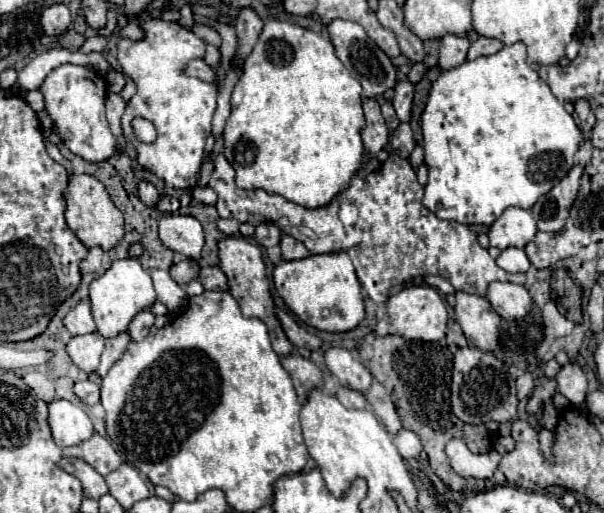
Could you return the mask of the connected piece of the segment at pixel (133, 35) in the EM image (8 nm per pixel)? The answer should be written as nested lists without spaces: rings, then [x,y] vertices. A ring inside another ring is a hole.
[[[136,17],[125,28],[120,29],[122,37],[129,37],[133,41],[137,41],[144,37],[143,29],[141,29],[141,19]]]

